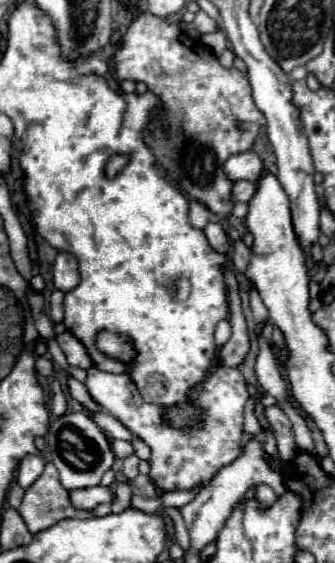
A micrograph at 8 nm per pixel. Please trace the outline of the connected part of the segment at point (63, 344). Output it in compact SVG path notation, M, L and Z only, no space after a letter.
M63 332L57 336L57 342L59 342L59 348L65 352L67 356L67 362L71 366L79 366L83 370L87 370L91 366L91 360L89 360L89 354L85 352L85 346L71 334L71 332Z

